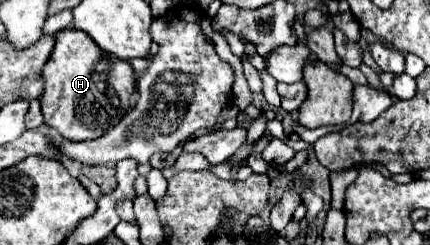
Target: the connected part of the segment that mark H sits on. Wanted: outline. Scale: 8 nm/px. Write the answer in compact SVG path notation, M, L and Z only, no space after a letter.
M63 29L55 35L53 53L43 67L41 77L45 81L41 95L45 123L57 129L65 139L75 141L97 139L119 123L119 119L127 113L129 97L135 91L133 67L123 59L115 59L99 51L95 41L79 29Z

